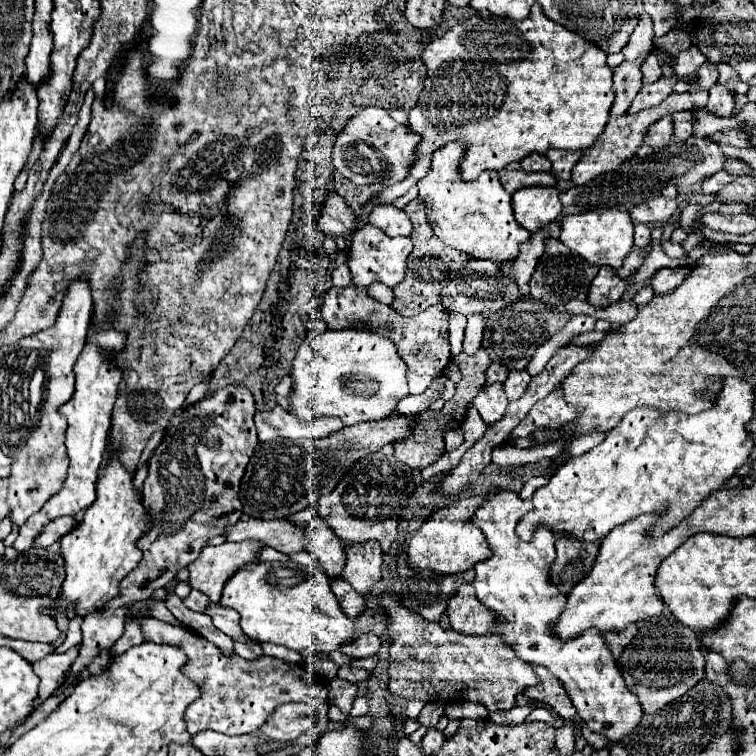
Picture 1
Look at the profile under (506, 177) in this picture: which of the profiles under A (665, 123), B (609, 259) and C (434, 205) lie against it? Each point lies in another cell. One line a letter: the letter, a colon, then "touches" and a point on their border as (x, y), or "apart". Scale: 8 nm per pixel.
A: apart
B: apart
C: touches (502, 183)

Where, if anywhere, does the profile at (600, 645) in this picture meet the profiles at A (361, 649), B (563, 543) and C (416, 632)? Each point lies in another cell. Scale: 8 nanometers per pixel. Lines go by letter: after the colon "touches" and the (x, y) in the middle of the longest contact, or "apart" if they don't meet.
A: apart
B: touches (552, 565)
C: touches (512, 650)

